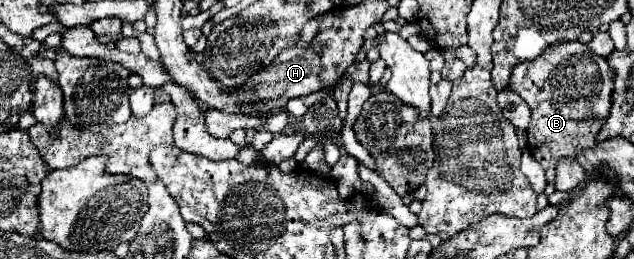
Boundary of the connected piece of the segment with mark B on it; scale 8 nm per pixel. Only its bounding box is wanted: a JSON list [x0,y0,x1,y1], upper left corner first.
[510,41,614,183]

